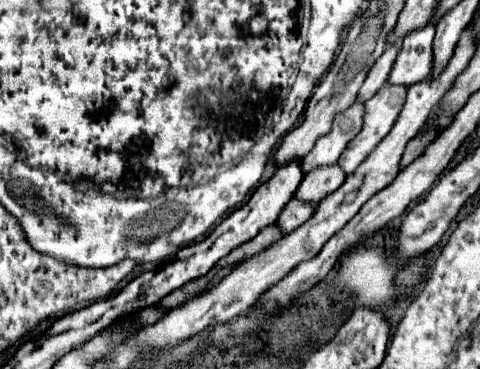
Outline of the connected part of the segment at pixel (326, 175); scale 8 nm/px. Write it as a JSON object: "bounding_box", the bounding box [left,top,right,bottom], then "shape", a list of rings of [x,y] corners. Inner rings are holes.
{"bounding_box":[294,163,346,201],"shape":[[[334,163],[332,167],[316,167],[316,171],[310,171],[304,177],[294,197],[300,201],[320,201],[332,191],[336,191],[344,183],[344,179],[346,173],[338,163]]]}

